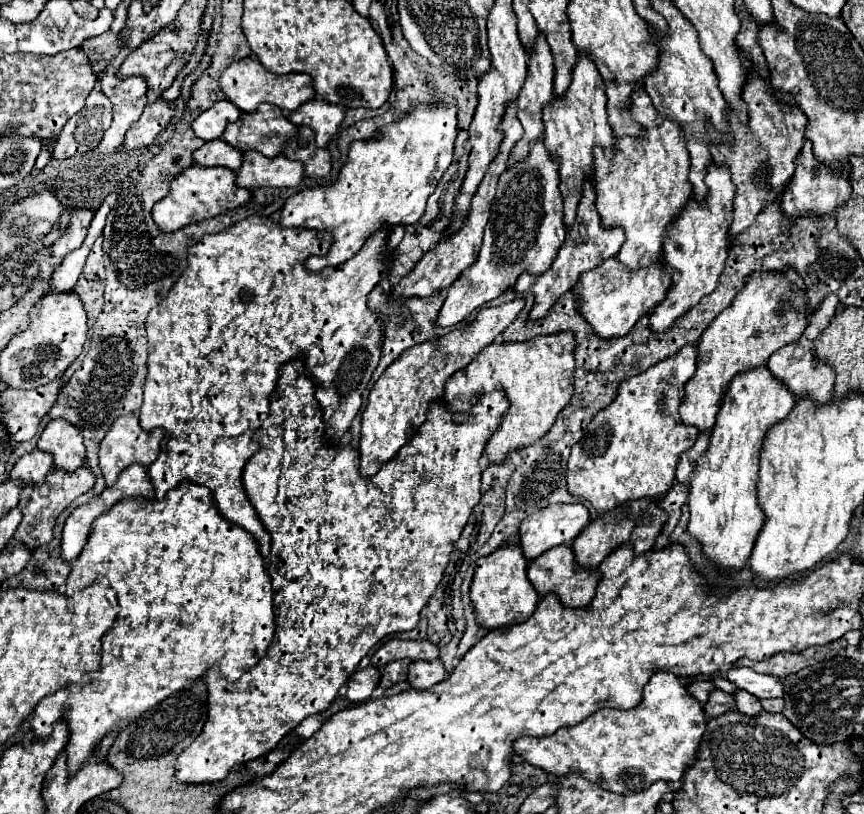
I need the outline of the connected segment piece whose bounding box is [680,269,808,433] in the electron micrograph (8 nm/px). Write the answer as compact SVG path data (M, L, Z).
M788 269L786 273L754 273L748 277L746 287L738 291L732 305L702 333L696 373L686 383L686 395L680 407L680 417L686 425L696 427L700 433L710 433L730 381L738 373L766 365L774 351L802 337L802 331L808 325L806 297L802 289L804 281L794 269Z

